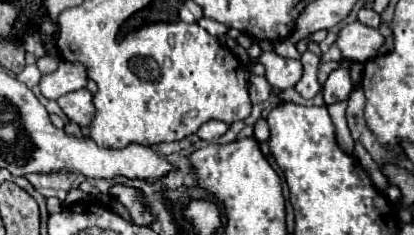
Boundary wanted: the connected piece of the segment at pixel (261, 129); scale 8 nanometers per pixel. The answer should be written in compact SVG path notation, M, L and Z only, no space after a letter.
M260 117L254 125L254 139L264 143L264 141L268 141L268 135L270 135L270 129L268 129L268 123L266 123L266 117Z

